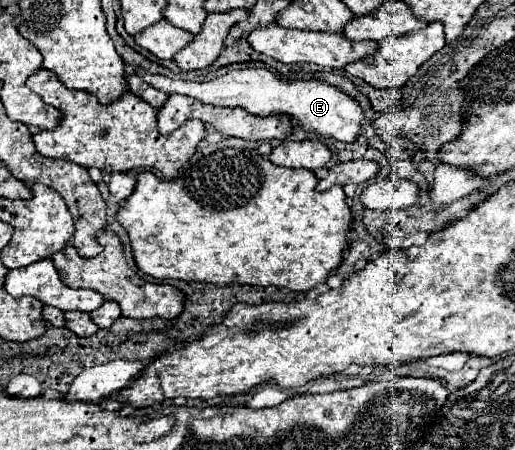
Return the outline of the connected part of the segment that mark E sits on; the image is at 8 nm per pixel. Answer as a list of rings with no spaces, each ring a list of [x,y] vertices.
[[[142,69],[136,71],[148,85],[154,89],[160,89],[164,93],[180,93],[190,95],[202,103],[212,103],[218,107],[244,107],[252,115],[278,115],[286,113],[292,119],[296,119],[306,131],[312,131],[316,135],[334,137],[338,141],[350,143],[360,137],[362,129],[362,109],[360,105],[348,97],[346,93],[338,91],[336,87],[330,87],[322,81],[288,81],[282,77],[276,77],[268,69],[244,69],[244,71],[228,71],[226,75],[212,79],[208,83],[194,83],[194,81],[174,81],[164,75],[150,75]]]

